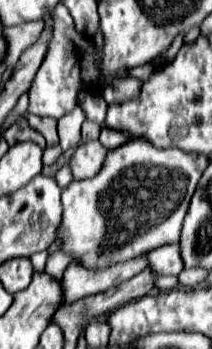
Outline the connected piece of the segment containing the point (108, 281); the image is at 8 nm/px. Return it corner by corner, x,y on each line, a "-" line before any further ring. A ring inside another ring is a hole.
138,255
130,263
114,263
114,267
102,267
100,271
86,271
86,267
78,267
78,263
70,263
62,285
66,303
78,301
86,295
102,293
146,269
146,255

